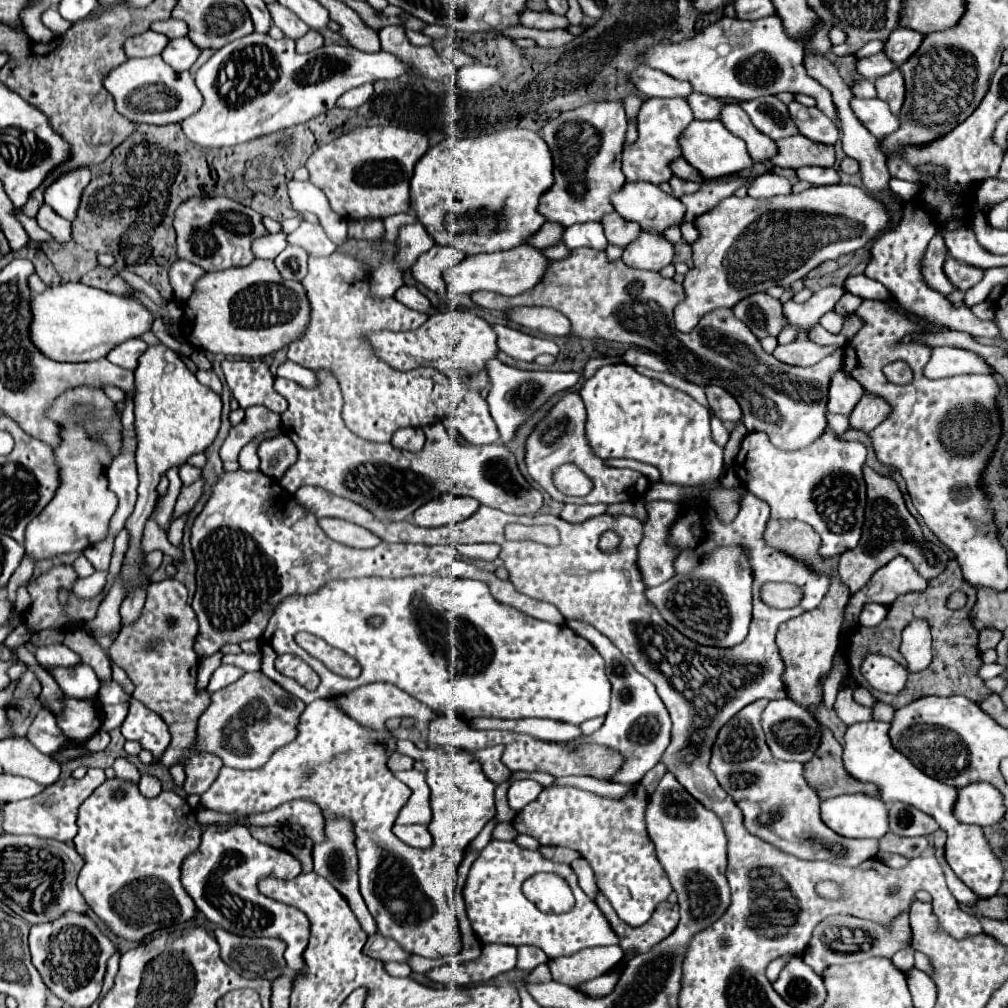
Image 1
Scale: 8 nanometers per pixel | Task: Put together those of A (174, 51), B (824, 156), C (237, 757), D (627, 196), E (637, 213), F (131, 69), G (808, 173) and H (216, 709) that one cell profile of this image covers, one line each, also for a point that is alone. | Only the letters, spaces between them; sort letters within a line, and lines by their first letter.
A
B
C H
D E
F
G

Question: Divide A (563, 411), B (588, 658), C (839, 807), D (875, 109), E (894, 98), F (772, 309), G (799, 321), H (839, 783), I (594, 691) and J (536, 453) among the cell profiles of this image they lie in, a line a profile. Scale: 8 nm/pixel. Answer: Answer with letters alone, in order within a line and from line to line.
A J
B I
C
D
E
F
G
H

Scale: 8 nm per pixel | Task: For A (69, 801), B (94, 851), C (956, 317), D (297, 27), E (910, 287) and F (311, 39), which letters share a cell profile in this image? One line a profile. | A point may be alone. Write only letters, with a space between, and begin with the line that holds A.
A
B
C E
D
F

